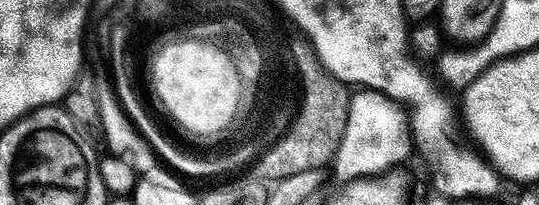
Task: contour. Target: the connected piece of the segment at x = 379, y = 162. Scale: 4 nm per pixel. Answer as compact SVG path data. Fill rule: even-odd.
M360 88L355 92L349 97L344 134L332 161L333 177L342 184L381 174L406 159L414 148L409 113L400 102L380 91Z

